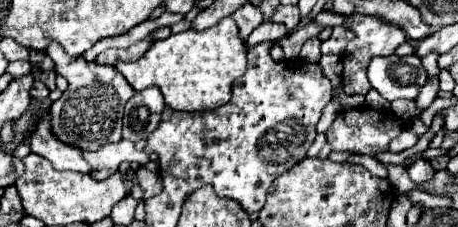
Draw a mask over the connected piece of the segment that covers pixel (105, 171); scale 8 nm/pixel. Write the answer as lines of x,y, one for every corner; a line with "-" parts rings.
124,139
116,145
104,145
102,149
94,153
84,151
84,155
92,167
92,177
98,177
98,179
106,179
124,161
136,161
140,165
146,165
150,161
144,151
136,151
134,143
124,141

